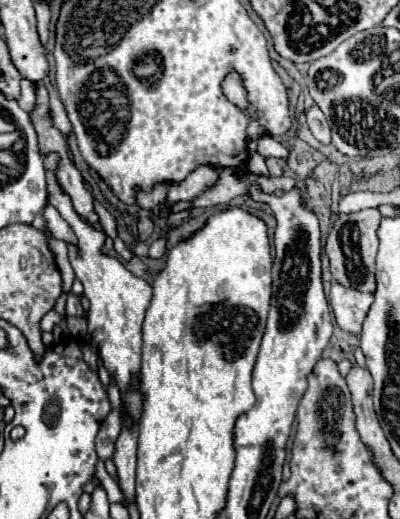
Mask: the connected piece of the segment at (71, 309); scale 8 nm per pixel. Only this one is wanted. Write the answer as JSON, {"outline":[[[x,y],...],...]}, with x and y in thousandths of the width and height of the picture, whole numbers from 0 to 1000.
{"outline":[[[173,566],[173,570],[168,570],[163,605],[168,605],[168,609],[208,609],[208,605],[213,605],[213,597],[208,597],[208,590],[198,586],[198,574],[188,574],[188,566]]]}

